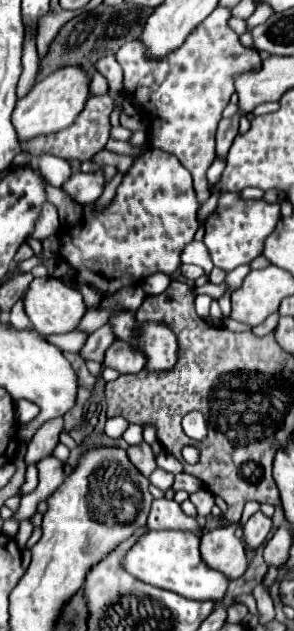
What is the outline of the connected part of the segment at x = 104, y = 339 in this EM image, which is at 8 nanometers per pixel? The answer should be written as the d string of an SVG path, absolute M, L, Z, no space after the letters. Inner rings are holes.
M104 324L102 328L98 328L96 332L92 332L84 344L84 348L80 350L80 356L84 360L96 360L102 364L104 360L104 352L108 350L108 346L114 342L114 332L110 324Z

